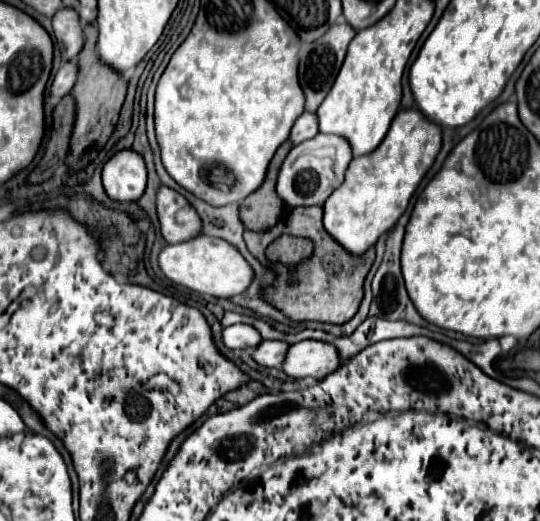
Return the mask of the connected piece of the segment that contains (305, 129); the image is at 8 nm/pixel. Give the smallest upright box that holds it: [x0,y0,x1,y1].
[289,113,317,147]

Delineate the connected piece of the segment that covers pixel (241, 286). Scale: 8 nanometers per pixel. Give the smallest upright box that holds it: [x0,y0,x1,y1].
[157,235,253,299]

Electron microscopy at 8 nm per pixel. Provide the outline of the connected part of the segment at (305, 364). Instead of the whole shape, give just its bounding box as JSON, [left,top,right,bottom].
[281,341,341,379]

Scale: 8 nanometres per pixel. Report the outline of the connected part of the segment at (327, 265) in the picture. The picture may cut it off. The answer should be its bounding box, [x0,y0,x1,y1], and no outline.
[245,207,375,325]

